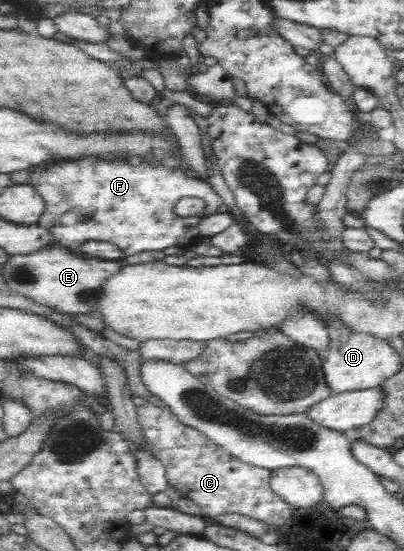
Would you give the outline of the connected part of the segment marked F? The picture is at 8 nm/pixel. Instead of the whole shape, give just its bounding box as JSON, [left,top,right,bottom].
[24,157,221,257]

